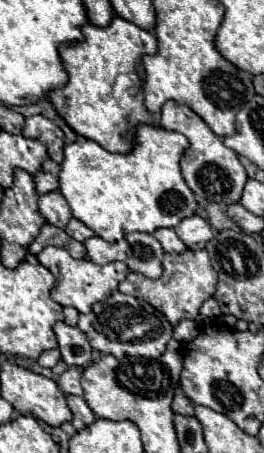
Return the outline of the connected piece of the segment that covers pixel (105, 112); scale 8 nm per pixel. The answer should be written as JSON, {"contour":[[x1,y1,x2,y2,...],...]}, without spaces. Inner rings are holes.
{"contour":[[114,16,104,28,94,24,82,26,84,42,60,44,58,54,68,72,68,82,62,88,48,92,48,100,64,122,80,136,98,142,108,152,130,152,136,126,146,122,154,124,150,112,144,106,142,94,142,54,156,52,156,36,138,28,136,24],[118,74,126,74,134,84,120,98,114,96,112,86]]}

